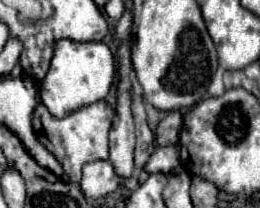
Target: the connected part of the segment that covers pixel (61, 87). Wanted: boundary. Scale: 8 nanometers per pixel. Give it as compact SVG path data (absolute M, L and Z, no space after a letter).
M57 39L51 67L39 89L40 101L45 103L45 107L51 111L53 117L67 117L81 107L105 99L105 95L113 85L113 79L115 79L113 53L103 41L75 43L71 39Z

